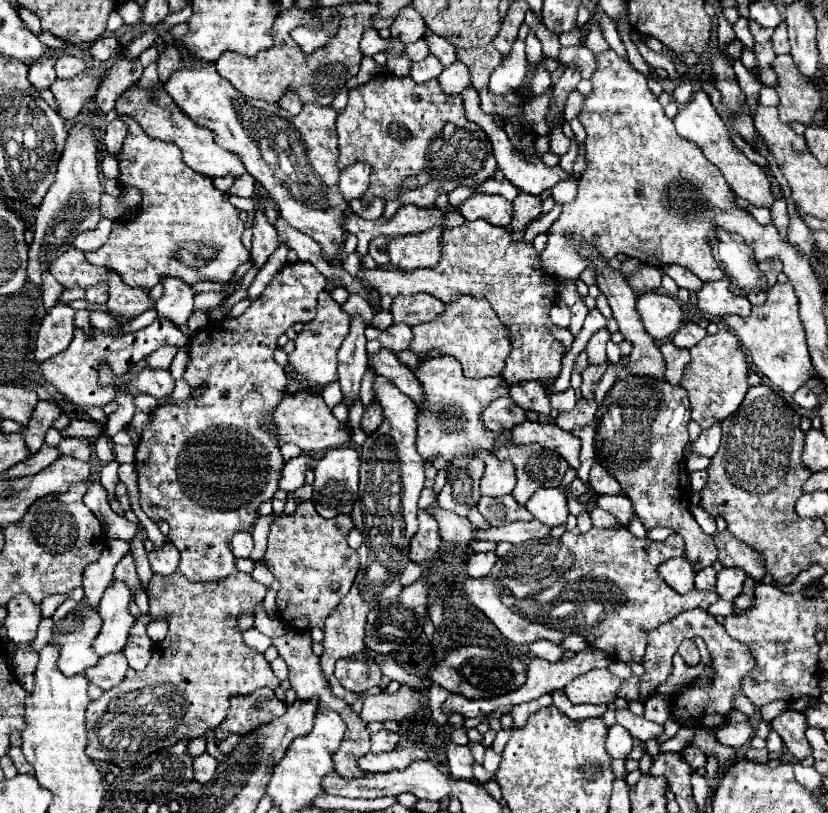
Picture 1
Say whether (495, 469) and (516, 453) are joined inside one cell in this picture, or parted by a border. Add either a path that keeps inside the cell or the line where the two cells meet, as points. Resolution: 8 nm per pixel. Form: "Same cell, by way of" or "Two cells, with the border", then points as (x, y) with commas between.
Two cells, with the border (491, 451), (496, 458), (503, 461), (510, 460), (514, 465), (517, 482), (512, 495)

